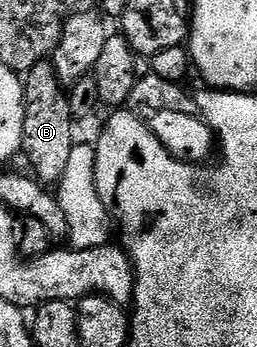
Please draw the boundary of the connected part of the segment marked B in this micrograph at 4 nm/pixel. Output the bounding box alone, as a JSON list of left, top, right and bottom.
[21,61,76,185]

